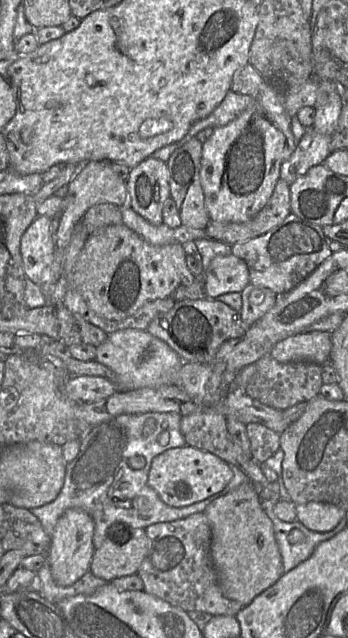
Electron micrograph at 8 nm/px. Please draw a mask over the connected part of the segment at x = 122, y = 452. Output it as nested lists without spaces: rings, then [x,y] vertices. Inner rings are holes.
[[[174,412],[122,414],[82,431],[79,437],[79,453],[66,466],[63,487],[57,498],[51,503],[29,510],[39,519],[49,536],[67,509],[84,510],[95,523],[93,534],[95,549],[101,546],[107,529],[114,523],[121,522],[145,530],[152,524],[176,521],[204,512],[214,501],[213,495],[192,505],[175,508],[162,502],[148,485],[152,460],[168,449],[186,445],[180,423],[181,415]],[[137,496],[146,499],[147,510],[133,508],[131,501]]]

